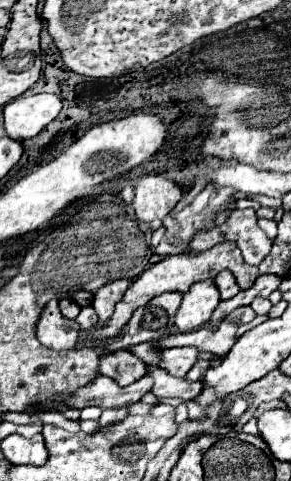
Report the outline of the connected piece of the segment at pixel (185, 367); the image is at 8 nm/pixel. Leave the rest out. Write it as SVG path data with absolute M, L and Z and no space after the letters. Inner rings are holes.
M175 347L163 351L161 369L169 371L175 377L185 377L185 373L199 361L199 349L197 347Z

